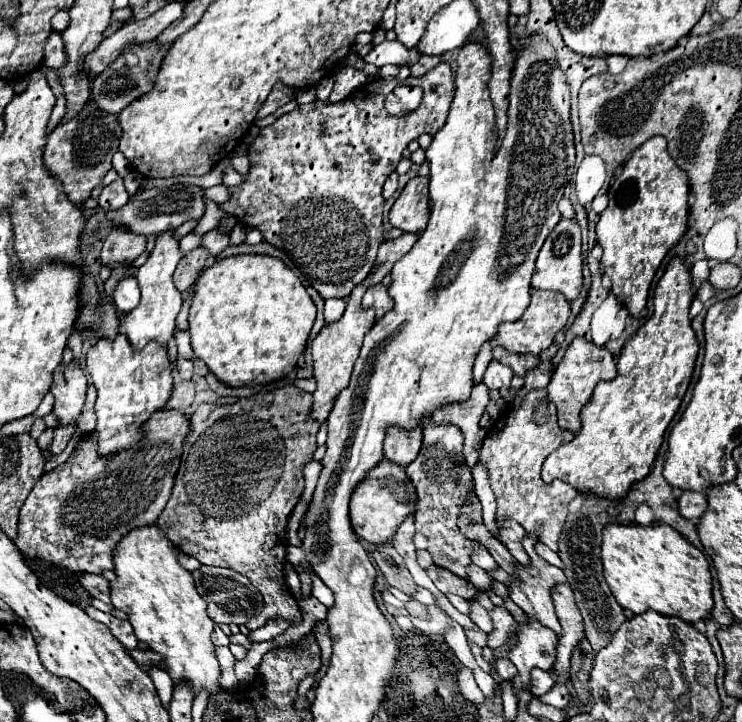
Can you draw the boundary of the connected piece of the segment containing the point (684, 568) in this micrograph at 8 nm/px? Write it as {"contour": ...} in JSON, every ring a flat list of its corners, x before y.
{"contour":[[663,522,649,526,607,524,603,528,601,562,613,596,633,614,655,610,665,616,679,616,693,624,713,610,709,562,705,554,691,546,673,526,665,526]]}

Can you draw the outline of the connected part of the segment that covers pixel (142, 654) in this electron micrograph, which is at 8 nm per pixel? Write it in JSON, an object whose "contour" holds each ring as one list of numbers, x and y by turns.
{"contour":[[135,648,135,650,129,650,129,654,131,654,131,656,133,656,145,670,147,670,147,666,151,666,151,664,163,668,163,664,161,664,161,656,155,654,155,652,151,652,151,650,139,650,139,648]]}

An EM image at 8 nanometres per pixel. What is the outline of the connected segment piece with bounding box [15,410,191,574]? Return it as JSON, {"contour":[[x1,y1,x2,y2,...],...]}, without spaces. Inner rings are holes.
{"contour":[[159,410,147,420,147,434,141,442,137,442,129,450,121,450,109,456,99,456,95,434,87,434,77,446,75,460,65,462,55,470,43,474,41,480,33,486,29,498,21,506,19,532,15,538,17,548,31,558,43,558,69,572,101,574,103,570,113,570,113,554,119,540,135,528,155,524,159,514,163,512,173,490,183,442,189,430,189,418,179,410]]}

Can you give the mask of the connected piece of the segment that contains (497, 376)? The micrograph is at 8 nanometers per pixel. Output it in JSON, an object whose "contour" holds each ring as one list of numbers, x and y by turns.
{"contour":[[491,360,489,366,487,366,487,370,485,370,483,384,485,384,487,388,497,388,497,390,501,390,501,388,507,388,507,386,511,384,511,378,513,378,511,368,499,364,497,360]]}

